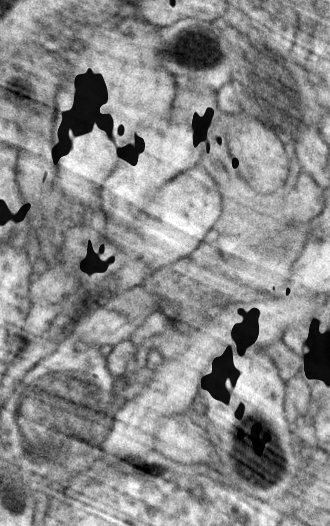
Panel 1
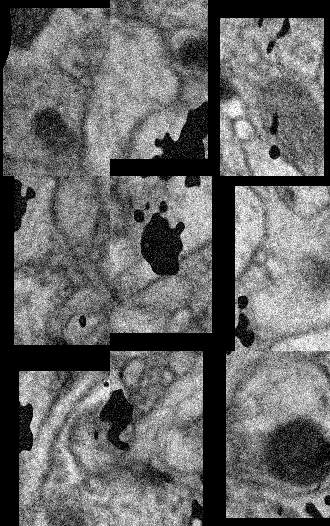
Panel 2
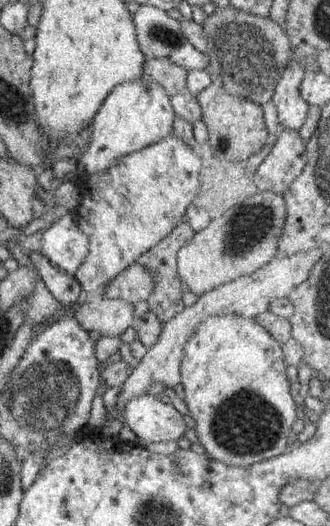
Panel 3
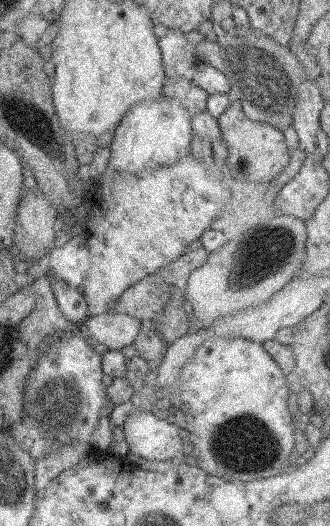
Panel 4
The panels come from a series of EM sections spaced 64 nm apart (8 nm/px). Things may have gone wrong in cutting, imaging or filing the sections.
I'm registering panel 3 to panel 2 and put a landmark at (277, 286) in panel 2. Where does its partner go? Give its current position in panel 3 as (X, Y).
(206, 240)

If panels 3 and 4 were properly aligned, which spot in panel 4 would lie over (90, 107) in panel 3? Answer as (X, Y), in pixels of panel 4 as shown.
(109, 127)

